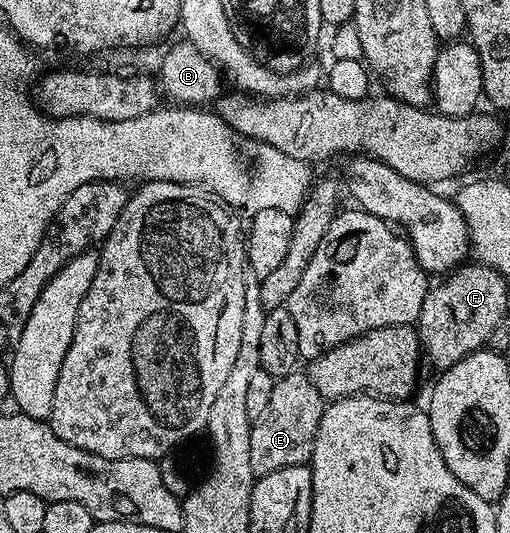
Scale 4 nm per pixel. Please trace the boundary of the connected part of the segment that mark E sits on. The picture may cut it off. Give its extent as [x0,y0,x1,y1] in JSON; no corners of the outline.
[249,371,325,478]

